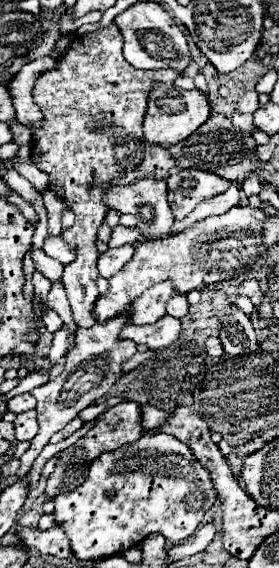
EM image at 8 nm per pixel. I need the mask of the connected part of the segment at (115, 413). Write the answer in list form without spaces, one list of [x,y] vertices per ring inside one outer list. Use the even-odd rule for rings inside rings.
[[[121,402],[121,404],[113,406],[113,408],[109,408],[101,416],[101,420],[81,440],[77,440],[77,444],[73,444],[73,446],[69,446],[69,448],[63,450],[61,458],[57,460],[55,470],[47,478],[47,490],[45,490],[47,498],[53,498],[59,492],[71,490],[77,484],[81,484],[85,480],[85,474],[87,474],[87,472],[81,472],[81,470],[87,468],[101,452],[105,452],[105,450],[117,450],[123,444],[131,444],[131,442],[139,440],[139,436],[143,434],[141,420],[143,420],[141,418],[141,406],[137,402]],[[65,486],[71,486],[71,488],[65,488]]]

